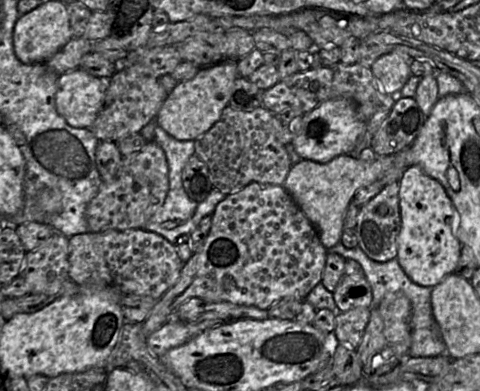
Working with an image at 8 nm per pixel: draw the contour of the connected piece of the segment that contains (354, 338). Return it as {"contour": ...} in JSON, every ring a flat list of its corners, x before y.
{"contour":[[359,307,346,312,336,313,335,329,331,341,356,349,367,326,370,308]]}

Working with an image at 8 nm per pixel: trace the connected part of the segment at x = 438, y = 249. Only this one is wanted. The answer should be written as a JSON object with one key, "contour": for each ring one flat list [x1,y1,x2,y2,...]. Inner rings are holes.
{"contour":[[418,165,405,169,398,182,401,228,396,259,413,282,434,287,453,274,459,262,462,244,456,237,455,207,444,187]]}

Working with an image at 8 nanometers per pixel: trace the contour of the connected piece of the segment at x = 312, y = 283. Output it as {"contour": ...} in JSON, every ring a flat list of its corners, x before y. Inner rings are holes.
{"contour":[[252,182,241,190,227,195,217,204,212,214,210,232,200,251,193,253,184,264,180,277,151,309,142,323,148,337,174,316,178,306,192,297,213,302,268,309,284,297,305,299,321,281,327,249,321,243,315,227,306,218,283,185]]}

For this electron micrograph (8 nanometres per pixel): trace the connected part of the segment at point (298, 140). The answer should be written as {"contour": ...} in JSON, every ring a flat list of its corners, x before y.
{"contour":[[334,98,323,101,305,114,301,128,292,141,302,159,327,163,342,154,352,154,366,132,368,119,363,118,354,101]]}

